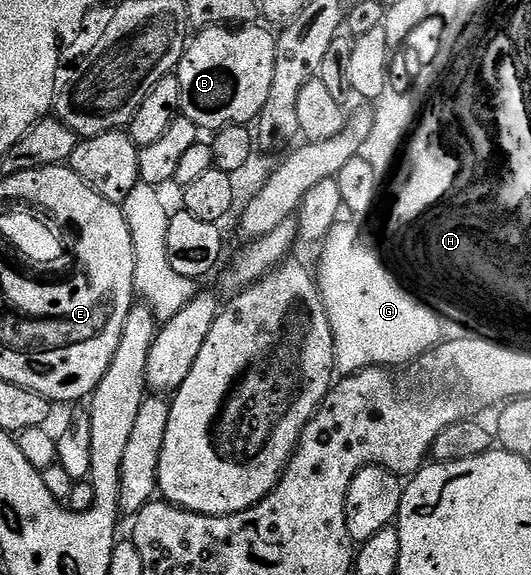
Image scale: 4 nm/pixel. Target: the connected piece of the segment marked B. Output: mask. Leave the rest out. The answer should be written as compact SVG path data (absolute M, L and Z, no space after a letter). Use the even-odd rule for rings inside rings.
M217 26L215 28L205 28L195 33L196 37L191 37L190 43L185 47L184 57L180 63L176 65L175 75L178 78L178 94L180 95L180 111L179 115L190 118L190 122L196 124L197 129L212 128L211 130L219 130L228 124L251 125L256 117L260 115L262 106L266 106L266 97L270 95L270 82L274 78L274 54L276 53L276 36L268 33L264 28L256 28L257 26L240 26L233 30L228 26Z

